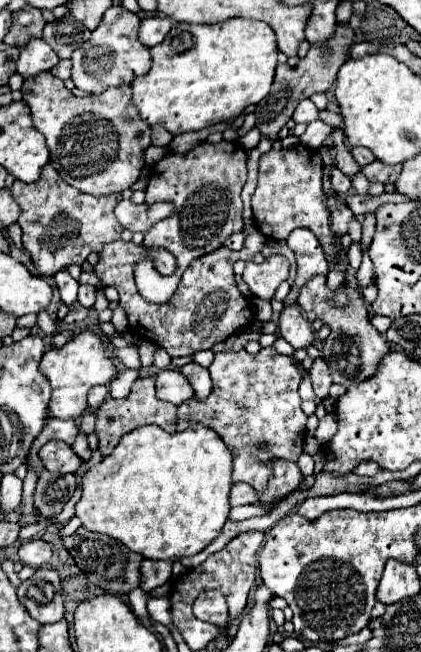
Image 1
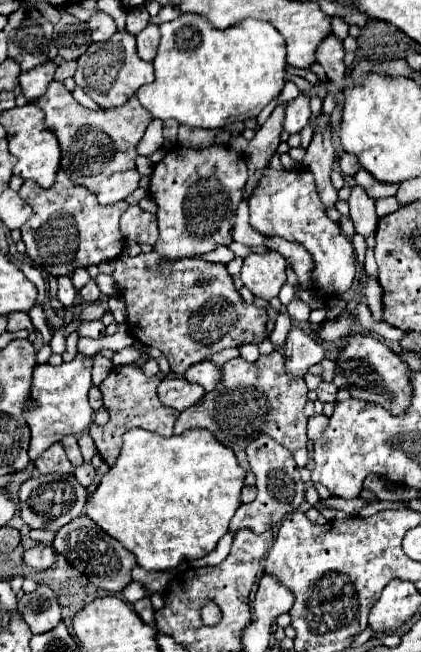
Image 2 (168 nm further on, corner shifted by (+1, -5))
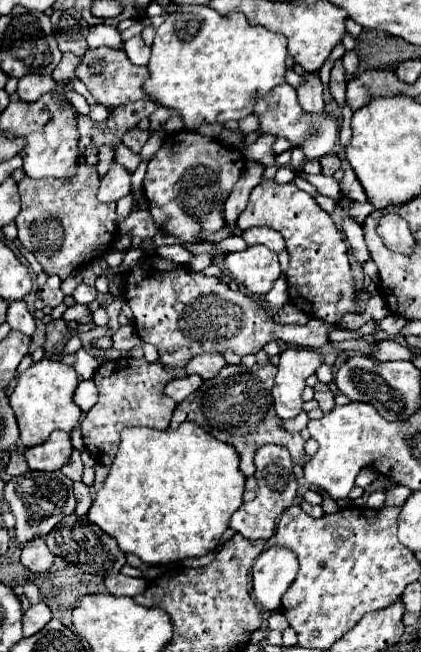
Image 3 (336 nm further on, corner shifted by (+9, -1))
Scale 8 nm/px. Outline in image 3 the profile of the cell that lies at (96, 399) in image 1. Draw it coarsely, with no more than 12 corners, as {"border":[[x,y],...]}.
{"border":[[81,381],[73,401],[87,413],[97,403],[97,387]]}

